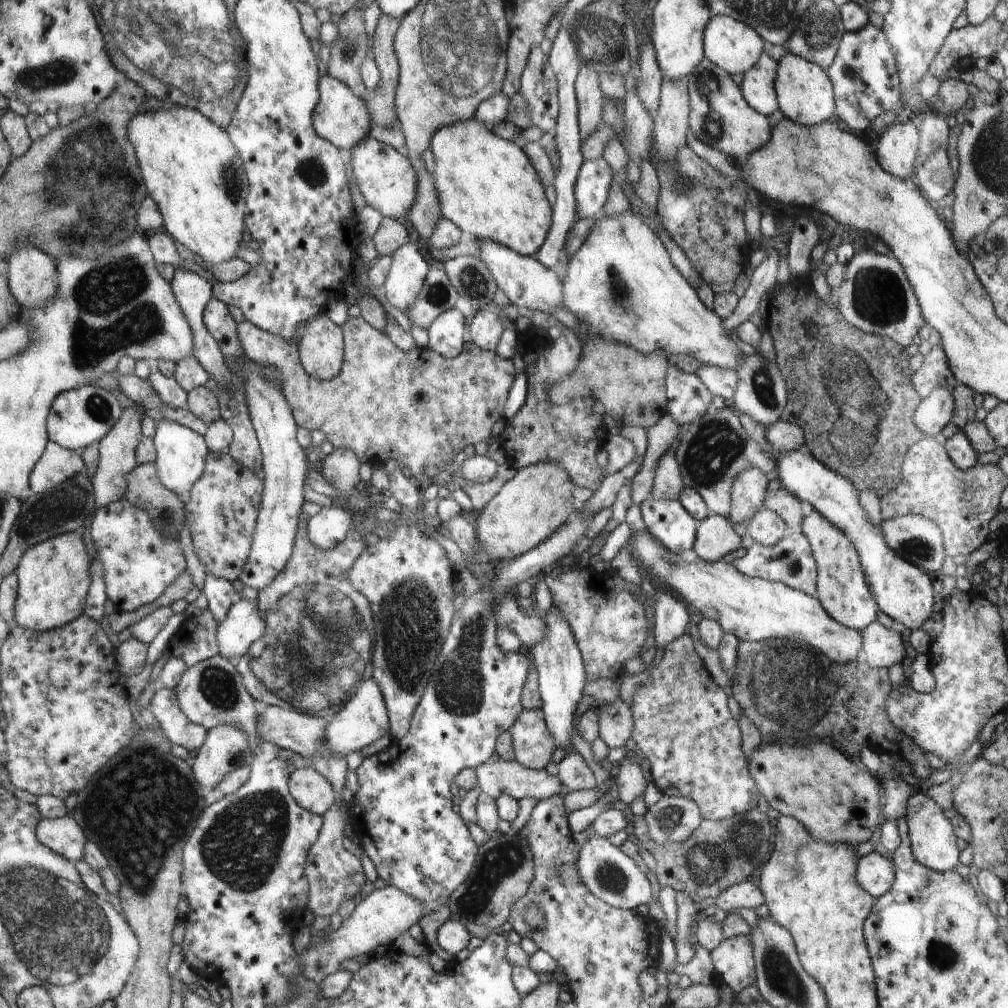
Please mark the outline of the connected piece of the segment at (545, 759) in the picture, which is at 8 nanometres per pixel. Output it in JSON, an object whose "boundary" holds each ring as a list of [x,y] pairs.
{"boundary":[[[524,710],[510,727],[515,759],[524,768],[544,770],[556,748],[552,734],[548,732],[543,710]]]}

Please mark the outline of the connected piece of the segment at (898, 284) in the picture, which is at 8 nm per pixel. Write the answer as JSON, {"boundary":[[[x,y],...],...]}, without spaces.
{"boundary":[[[878,248],[855,252],[846,264],[844,280],[835,294],[837,309],[848,324],[856,324],[862,332],[892,339],[902,347],[908,346],[927,322],[922,318],[918,297],[914,296],[915,289],[910,286],[903,265],[892,254],[884,256],[882,252],[884,250]]]}

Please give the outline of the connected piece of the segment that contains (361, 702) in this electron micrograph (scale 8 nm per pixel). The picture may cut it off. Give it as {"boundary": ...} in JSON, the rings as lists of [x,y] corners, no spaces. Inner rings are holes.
{"boundary":[[[369,678],[356,691],[336,716],[328,719],[328,726],[324,728],[324,742],[336,754],[350,754],[354,750],[362,750],[364,746],[372,744],[374,740],[388,734],[388,716],[386,716],[386,701],[383,692],[373,678]]]}

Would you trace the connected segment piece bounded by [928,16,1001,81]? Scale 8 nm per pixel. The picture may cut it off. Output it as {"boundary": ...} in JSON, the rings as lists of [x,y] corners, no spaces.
{"boundary":[[[992,16],[982,24],[969,24],[952,30],[939,54],[930,64],[928,72],[944,81],[948,79],[950,68],[963,73],[976,67],[979,58],[991,60],[996,54],[1000,25],[1001,23]]]}

